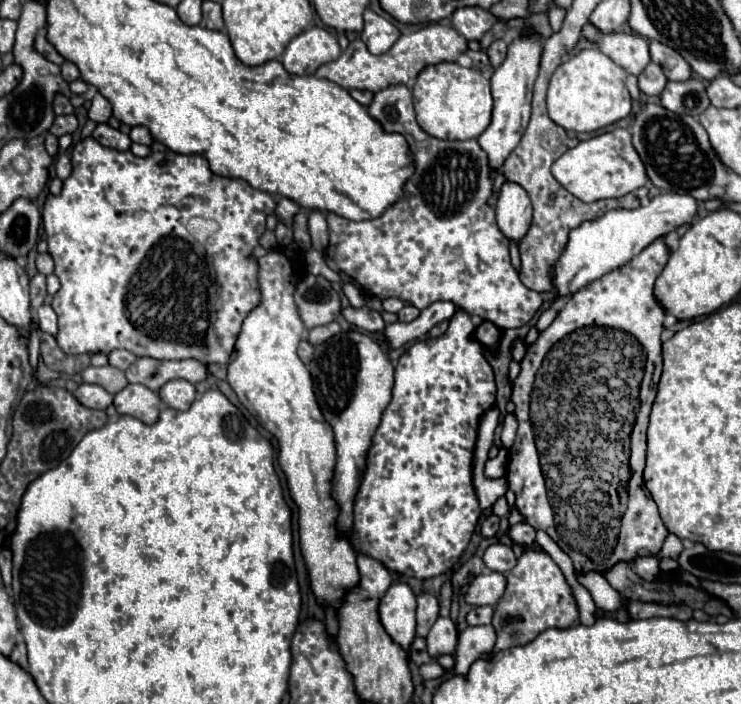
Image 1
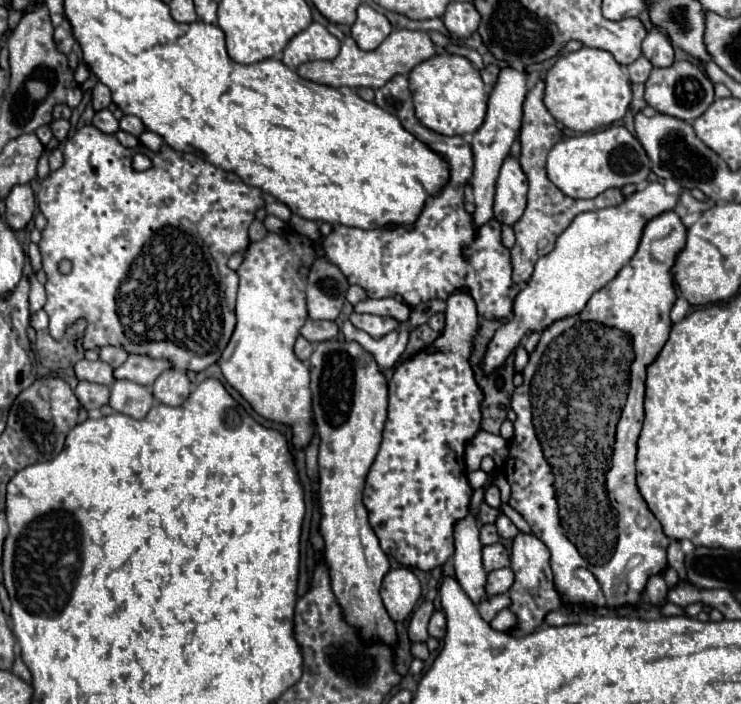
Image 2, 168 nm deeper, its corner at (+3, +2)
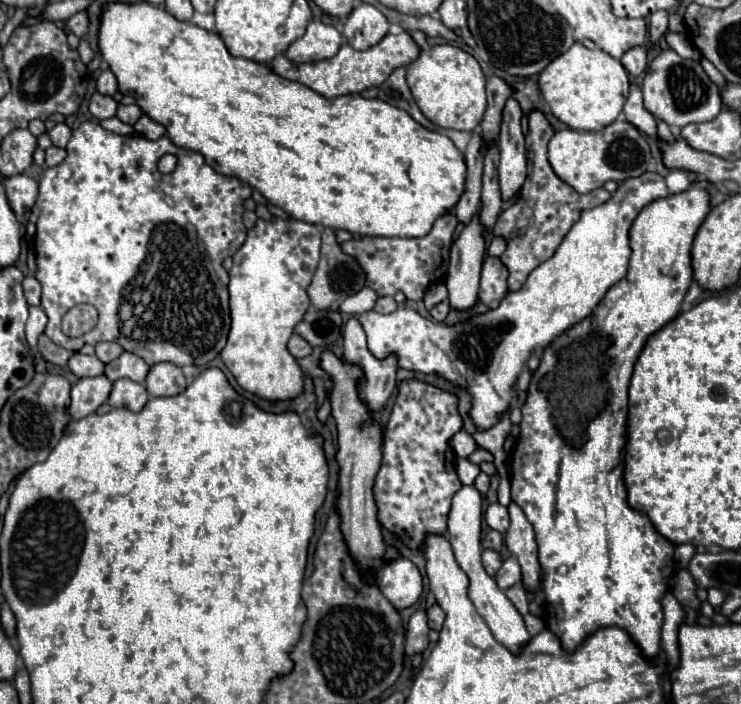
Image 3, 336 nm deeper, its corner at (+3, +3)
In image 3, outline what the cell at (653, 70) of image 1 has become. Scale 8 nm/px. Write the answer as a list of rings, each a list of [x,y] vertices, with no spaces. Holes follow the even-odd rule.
[[[634,47],[634,49],[626,51],[620,61],[622,61],[624,69],[634,77],[638,77],[640,73],[644,73],[648,69],[648,53],[644,47]]]

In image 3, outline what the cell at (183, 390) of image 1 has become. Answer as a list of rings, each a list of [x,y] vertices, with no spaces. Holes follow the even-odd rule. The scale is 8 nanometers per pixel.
[[[158,363],[152,365],[146,377],[146,389],[152,397],[174,397],[186,389],[186,379],[178,365]]]

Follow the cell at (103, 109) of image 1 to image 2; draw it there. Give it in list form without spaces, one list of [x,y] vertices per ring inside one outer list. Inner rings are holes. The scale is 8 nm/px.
[[[98,82],[92,90],[92,104],[94,104],[94,110],[102,110],[102,108],[108,108],[112,102],[110,98],[110,88],[104,86],[102,82]]]

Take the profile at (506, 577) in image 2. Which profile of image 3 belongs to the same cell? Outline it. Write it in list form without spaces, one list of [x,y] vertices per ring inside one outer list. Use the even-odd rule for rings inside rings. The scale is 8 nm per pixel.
[[[510,557],[510,559],[506,559],[504,563],[502,563],[502,567],[500,567],[500,571],[496,573],[496,583],[498,583],[498,587],[504,591],[504,589],[508,589],[508,587],[512,587],[512,585],[516,585],[516,583],[520,583],[520,565],[518,565],[518,561],[514,559],[514,557]]]

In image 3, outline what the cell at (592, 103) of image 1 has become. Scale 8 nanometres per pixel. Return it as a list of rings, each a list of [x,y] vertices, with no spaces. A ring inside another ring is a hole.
[[[574,43],[566,53],[556,57],[538,77],[542,97],[550,105],[554,117],[574,131],[600,131],[616,121],[626,103],[630,83],[622,63],[602,49],[588,49]]]

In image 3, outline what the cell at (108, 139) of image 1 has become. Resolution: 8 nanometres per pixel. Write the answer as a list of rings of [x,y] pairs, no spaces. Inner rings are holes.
[[[94,93],[90,99],[90,113],[102,121],[102,119],[110,119],[116,115],[118,103],[112,97],[102,97],[100,93]]]

